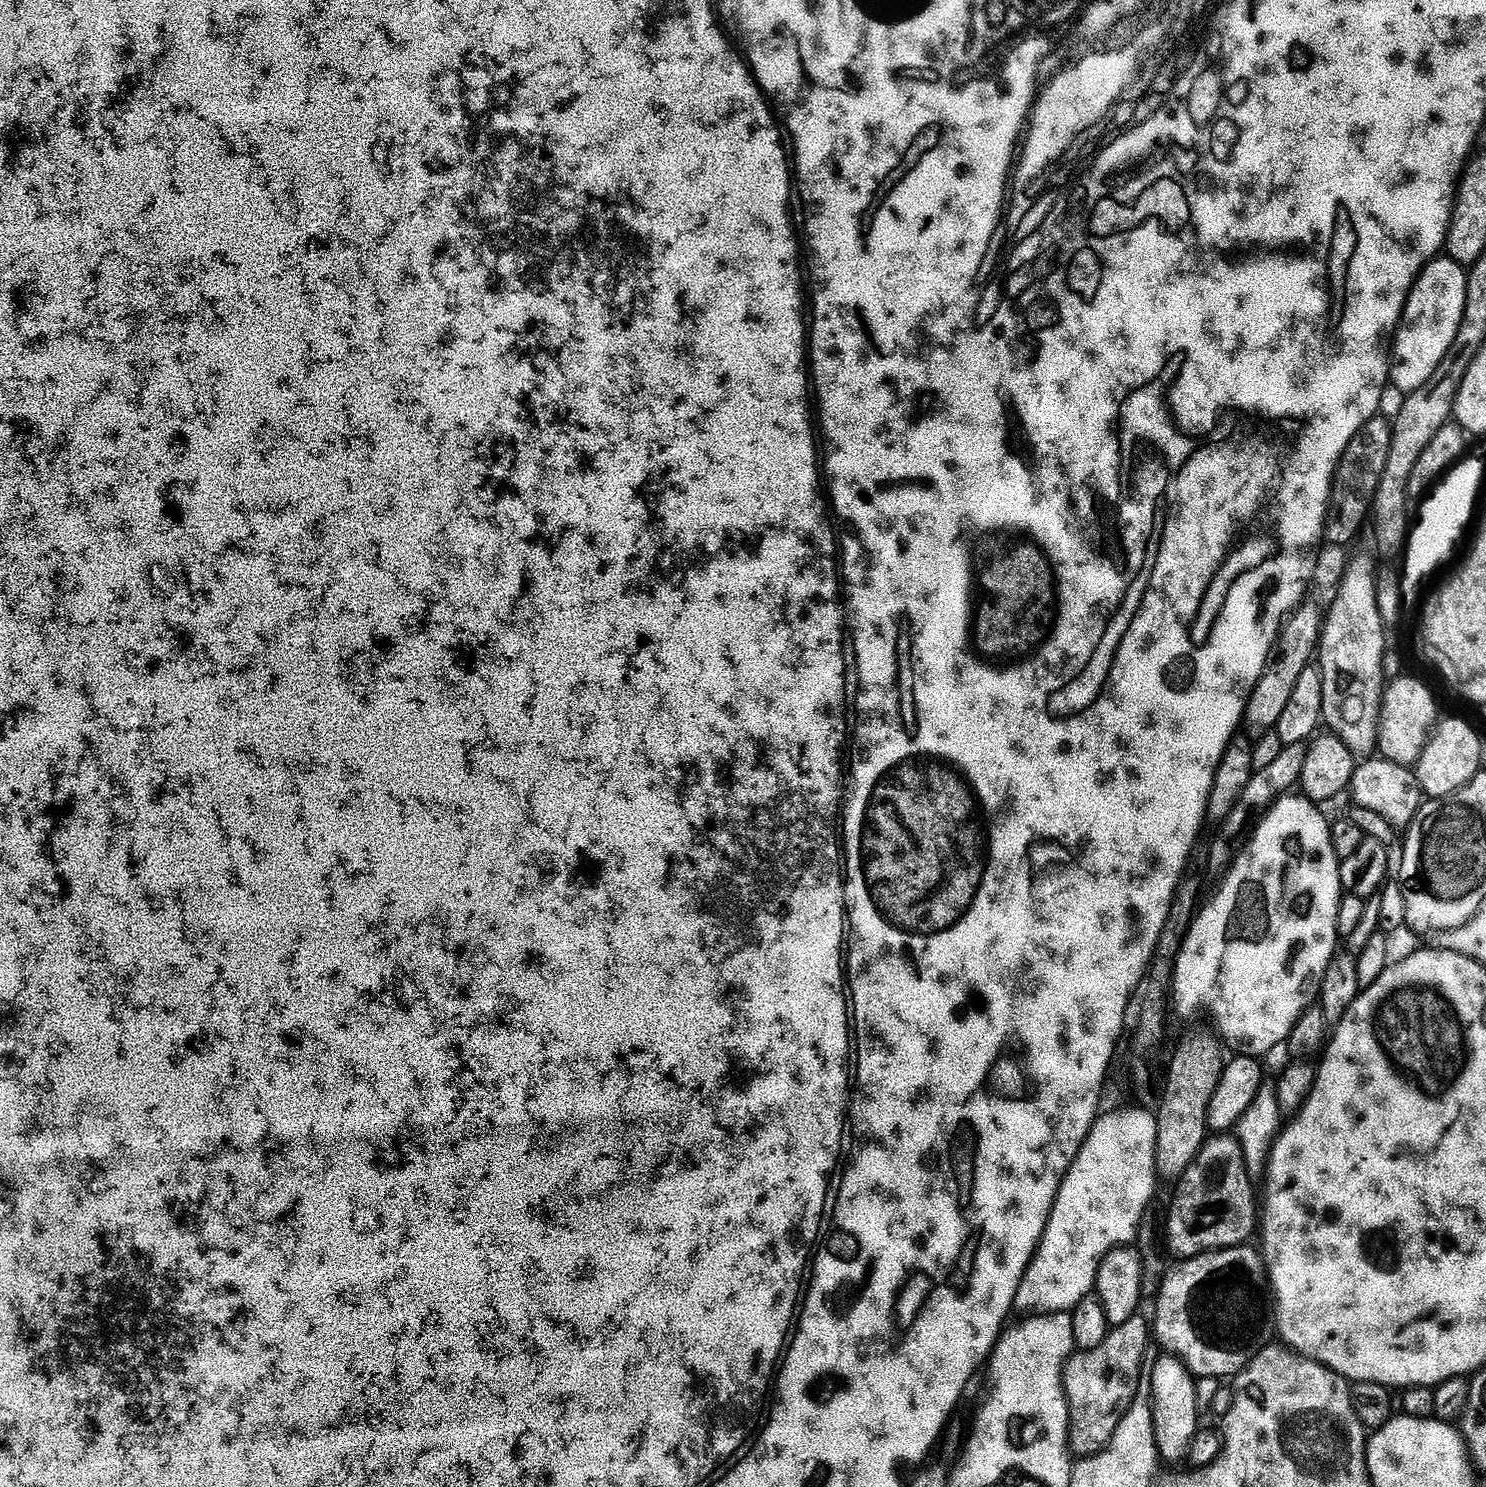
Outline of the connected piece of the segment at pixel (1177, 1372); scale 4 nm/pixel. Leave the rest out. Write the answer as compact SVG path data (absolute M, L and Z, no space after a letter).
M1161 1355L1157 1364L1151 1365L1153 1374L1152 1410L1153 1426L1156 1435L1159 1459L1180 1460L1189 1455L1192 1442L1196 1439L1198 1425L1198 1401L1196 1398L1196 1383L1191 1372L1184 1367L1174 1356Z

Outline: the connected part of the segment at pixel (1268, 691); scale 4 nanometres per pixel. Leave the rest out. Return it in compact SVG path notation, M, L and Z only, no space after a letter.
M1308 598L1284 621L1276 644L1268 655L1268 665L1264 668L1262 678L1258 678L1244 711L1242 724L1245 729L1249 728L1249 733L1263 734L1276 731L1278 718L1282 718L1286 711L1286 705L1298 687L1298 678L1302 678L1302 670L1306 670L1317 659L1320 633L1324 631L1325 619L1325 609L1320 609L1311 598Z

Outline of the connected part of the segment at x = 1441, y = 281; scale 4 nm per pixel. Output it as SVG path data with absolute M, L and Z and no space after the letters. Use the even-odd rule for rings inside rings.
M1447 258L1429 260L1420 272L1420 277L1412 283L1408 300L1404 304L1404 314L1394 333L1396 352L1394 348L1394 359L1390 364L1390 384L1400 394L1418 390L1418 386L1426 386L1426 382L1430 382L1430 374L1438 370L1452 349L1462 314L1466 310L1467 289L1468 273L1465 265Z

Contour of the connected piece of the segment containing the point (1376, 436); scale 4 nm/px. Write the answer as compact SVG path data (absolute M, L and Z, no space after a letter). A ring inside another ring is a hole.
M1377 418L1366 422L1354 438L1350 438L1350 446L1342 454L1336 464L1336 472L1332 475L1332 493L1328 495L1328 517L1324 520L1323 539L1329 540L1336 548L1344 548L1360 532L1364 523L1369 523L1370 513L1374 508L1376 491L1382 482L1382 474L1386 470L1386 462L1390 458L1392 445L1392 425L1386 419Z

